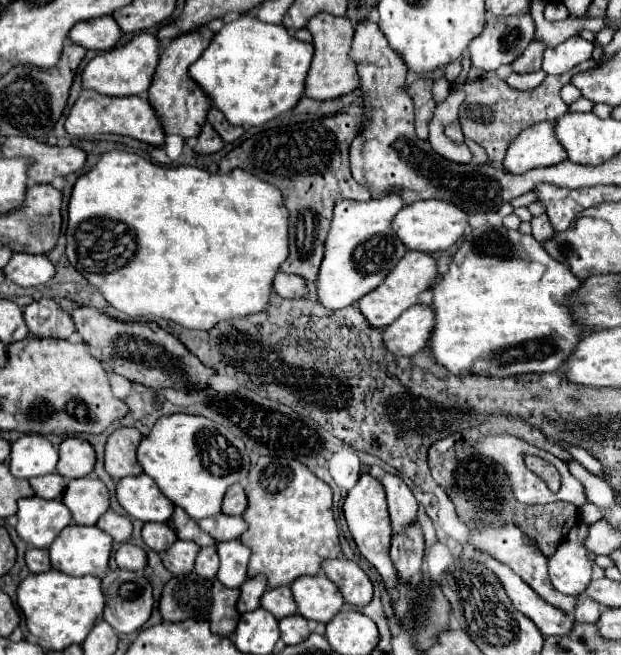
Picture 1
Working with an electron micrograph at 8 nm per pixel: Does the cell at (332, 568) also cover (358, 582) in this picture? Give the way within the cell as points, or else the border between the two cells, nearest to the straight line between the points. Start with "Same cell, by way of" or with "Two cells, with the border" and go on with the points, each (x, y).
Same cell, by way of (350, 569)

